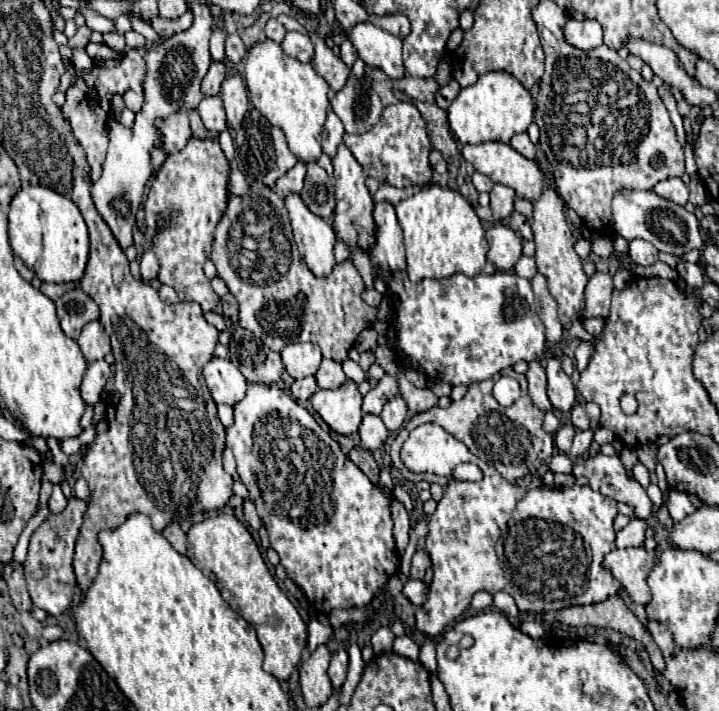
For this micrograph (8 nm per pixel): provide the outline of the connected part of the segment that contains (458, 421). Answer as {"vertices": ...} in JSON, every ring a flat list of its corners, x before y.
{"vertices":[[507,368,500,372,501,375,506,375,511,378,515,378,519,384,521,384,521,398,517,402,513,402,511,408,503,408,497,404,497,400,493,398,491,394,491,388,493,388,493,380,483,380,483,382,473,382,467,390,467,394,457,400,457,402,451,402,449,408,441,408,441,406,435,406,427,412,421,412,421,414,415,414,407,424,405,428,397,434,397,438,393,440,391,444,391,460,395,464,395,468,399,468,399,472,411,480,411,482,419,482,419,480,427,480,427,482,439,482,435,474,415,474,411,470,405,468,405,464,401,462,399,458,399,450,401,450,401,444,407,440,409,432,421,424,439,424,441,428,445,428,449,434,453,434,457,440,465,442,465,446,477,454,477,458,489,462,491,466,495,466,495,470,509,482,519,482,523,476,527,474,533,474,537,470,537,466,543,464,543,460,547,460,551,456,551,450,553,450,553,444,551,444,551,434,545,432,543,428,543,412,539,408,533,406,525,386,527,386,527,380,523,374,515,374,513,368]]}

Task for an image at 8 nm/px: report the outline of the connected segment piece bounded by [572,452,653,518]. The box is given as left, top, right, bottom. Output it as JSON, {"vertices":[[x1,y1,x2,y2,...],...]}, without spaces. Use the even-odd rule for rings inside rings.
{"vertices":[[595,454,589,458,583,458,572,470,573,476,579,478,585,476,589,480,589,486,603,496,609,496,617,502,629,502,635,508,635,518,647,518,653,512,653,504,641,484,637,480,631,480,625,474,625,468,619,460,619,456,605,456]]}

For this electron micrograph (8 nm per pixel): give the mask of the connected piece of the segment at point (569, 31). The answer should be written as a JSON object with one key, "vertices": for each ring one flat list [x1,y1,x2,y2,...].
{"vertices":[[569,18,567,24,563,26,563,36,565,36,565,42,579,48,579,50,591,50,591,48,597,48,603,44,603,30,601,30,601,24,599,22,593,22,593,20,575,20,575,18]]}

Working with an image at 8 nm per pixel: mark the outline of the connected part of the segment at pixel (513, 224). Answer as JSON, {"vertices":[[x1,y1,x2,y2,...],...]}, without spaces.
{"vertices":[[513,212,513,214,511,214,511,220,509,220,509,228,511,228,517,236,521,236,523,240,533,240,533,232,531,232,529,220,527,220,523,214]]}

